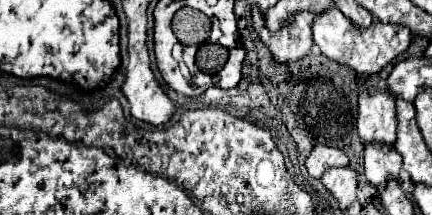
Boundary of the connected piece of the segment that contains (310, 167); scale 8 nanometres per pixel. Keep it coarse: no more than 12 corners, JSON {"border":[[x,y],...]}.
{"border":[[316,144],[306,170],[320,178],[328,168],[348,166],[344,150]]}

